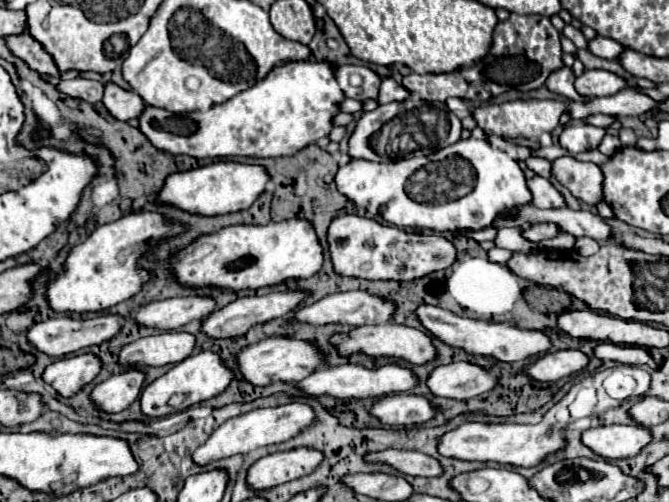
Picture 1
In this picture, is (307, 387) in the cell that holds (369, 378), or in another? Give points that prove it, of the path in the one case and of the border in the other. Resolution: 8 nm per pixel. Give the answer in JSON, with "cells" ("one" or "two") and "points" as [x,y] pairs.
{"cells":"one","points":[[338,374]]}

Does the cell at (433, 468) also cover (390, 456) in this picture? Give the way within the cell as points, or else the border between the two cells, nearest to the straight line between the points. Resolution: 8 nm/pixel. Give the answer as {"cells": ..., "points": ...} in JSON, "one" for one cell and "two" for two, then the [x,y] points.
{"cells":"one","points":[[414,458]]}

